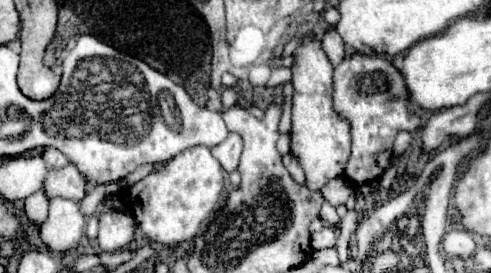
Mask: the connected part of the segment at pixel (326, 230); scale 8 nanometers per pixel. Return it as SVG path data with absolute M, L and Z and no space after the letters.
M324 226L320 232L312 234L312 248L320 250L320 248L332 248L336 244L336 232L332 226Z

